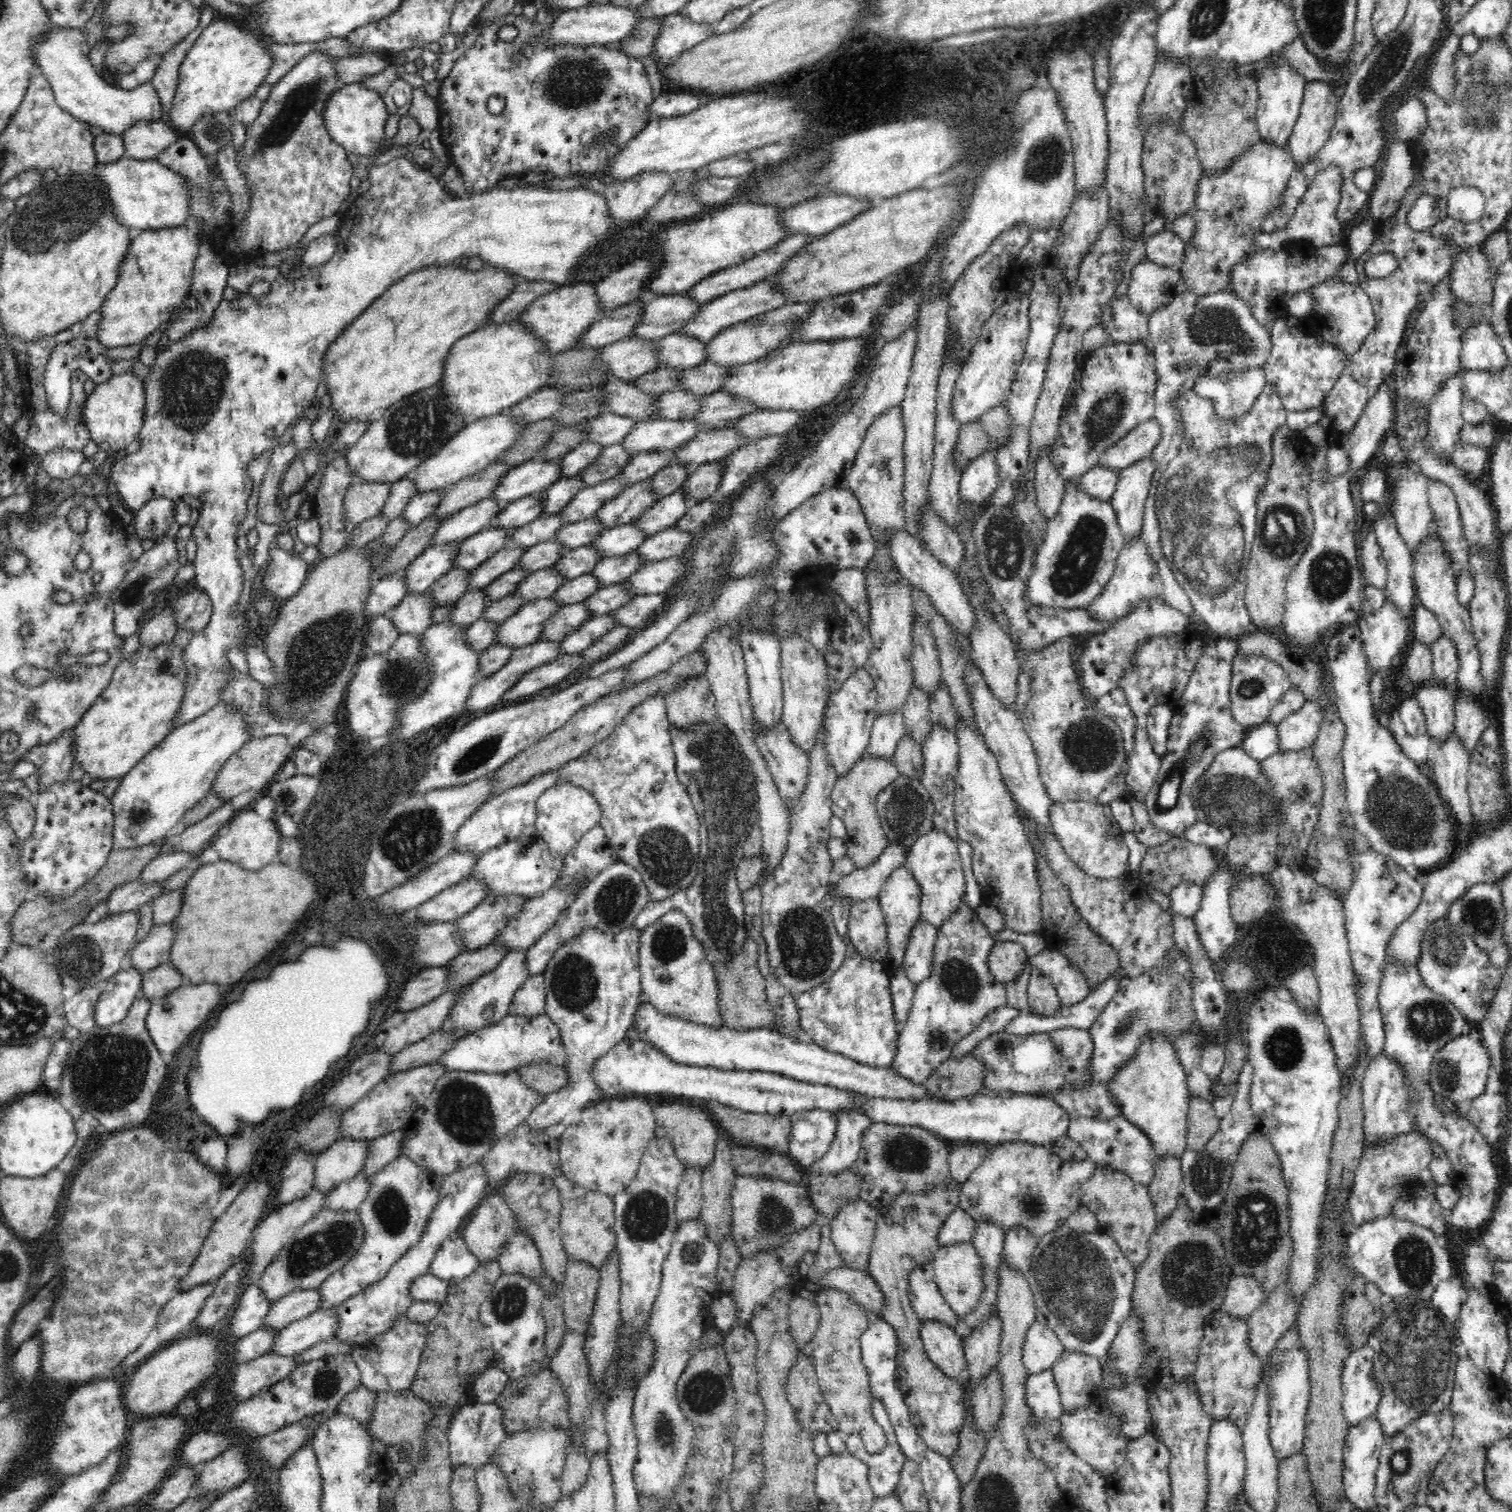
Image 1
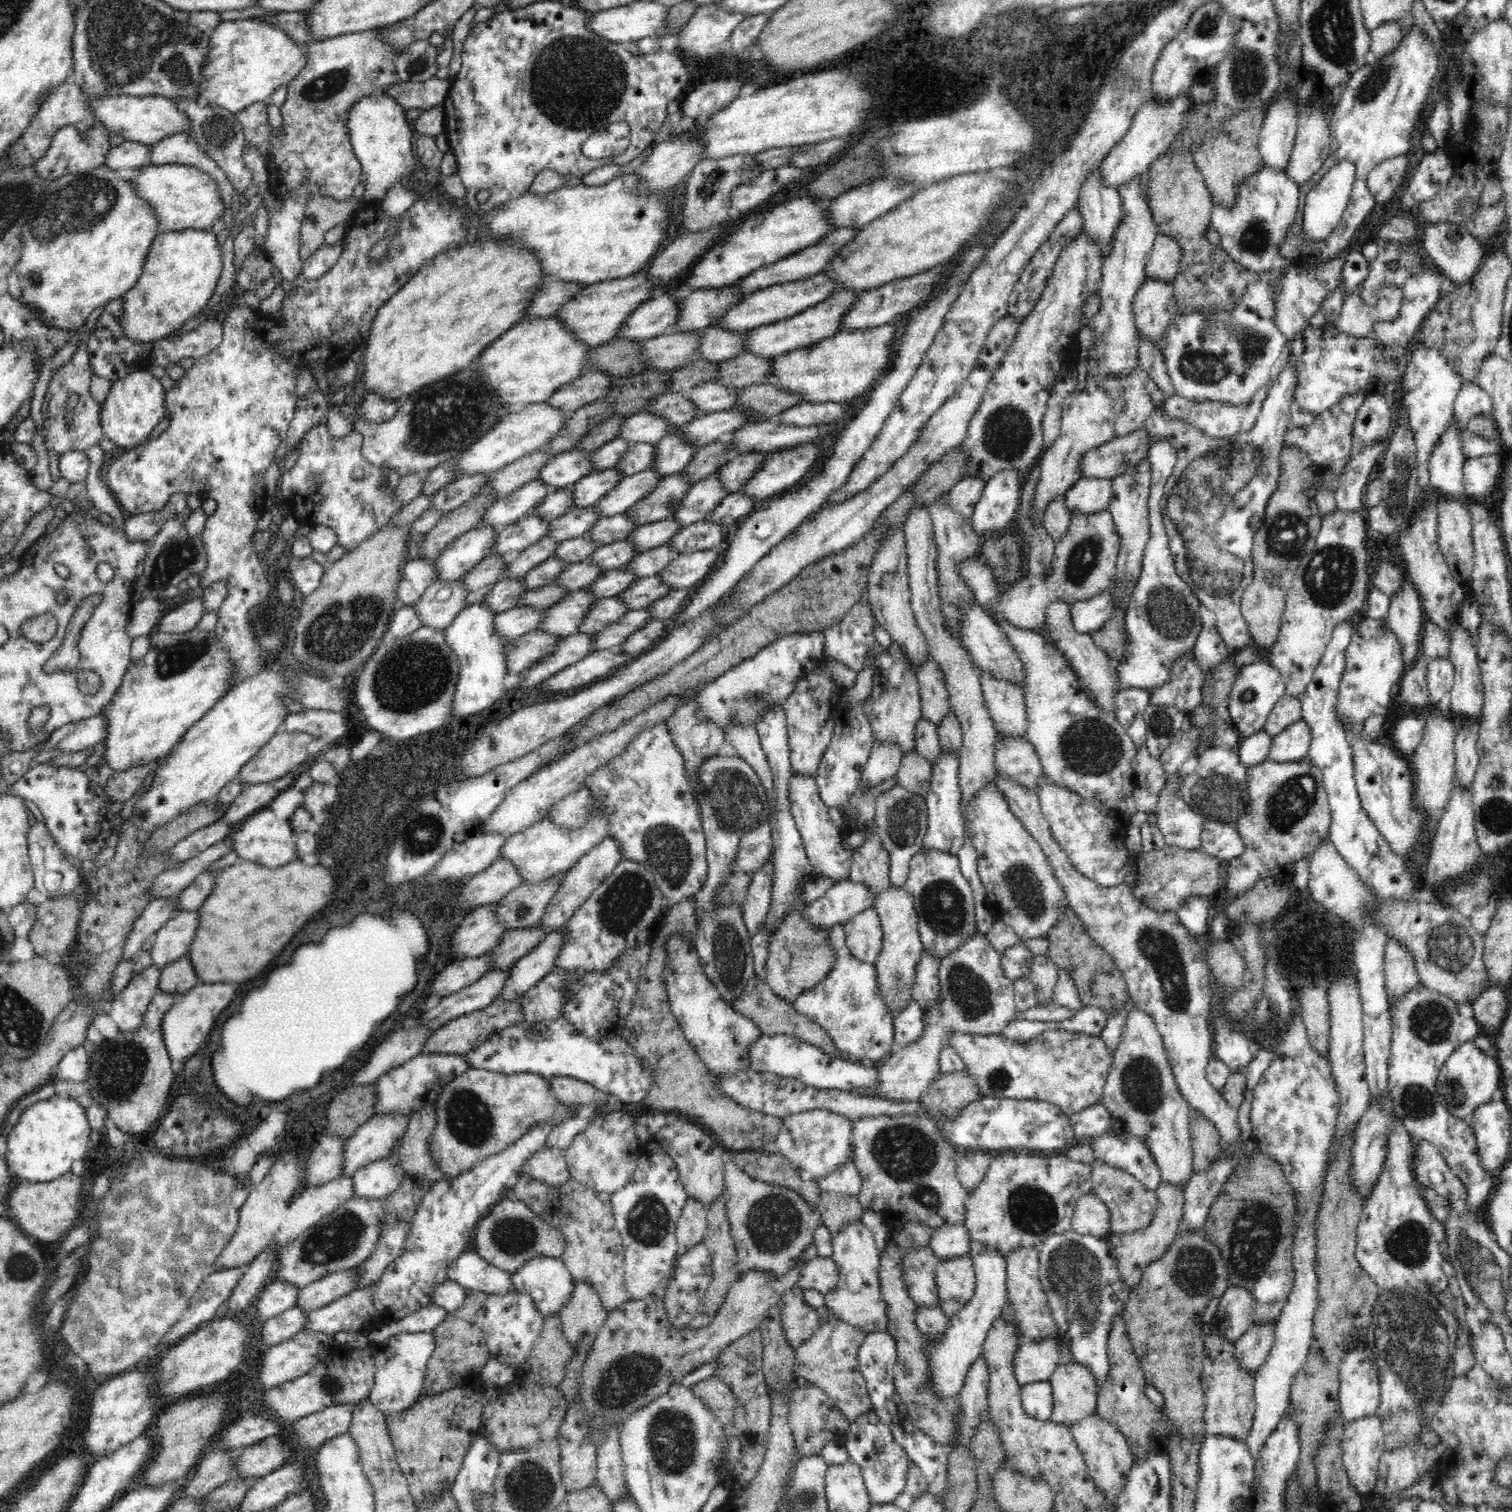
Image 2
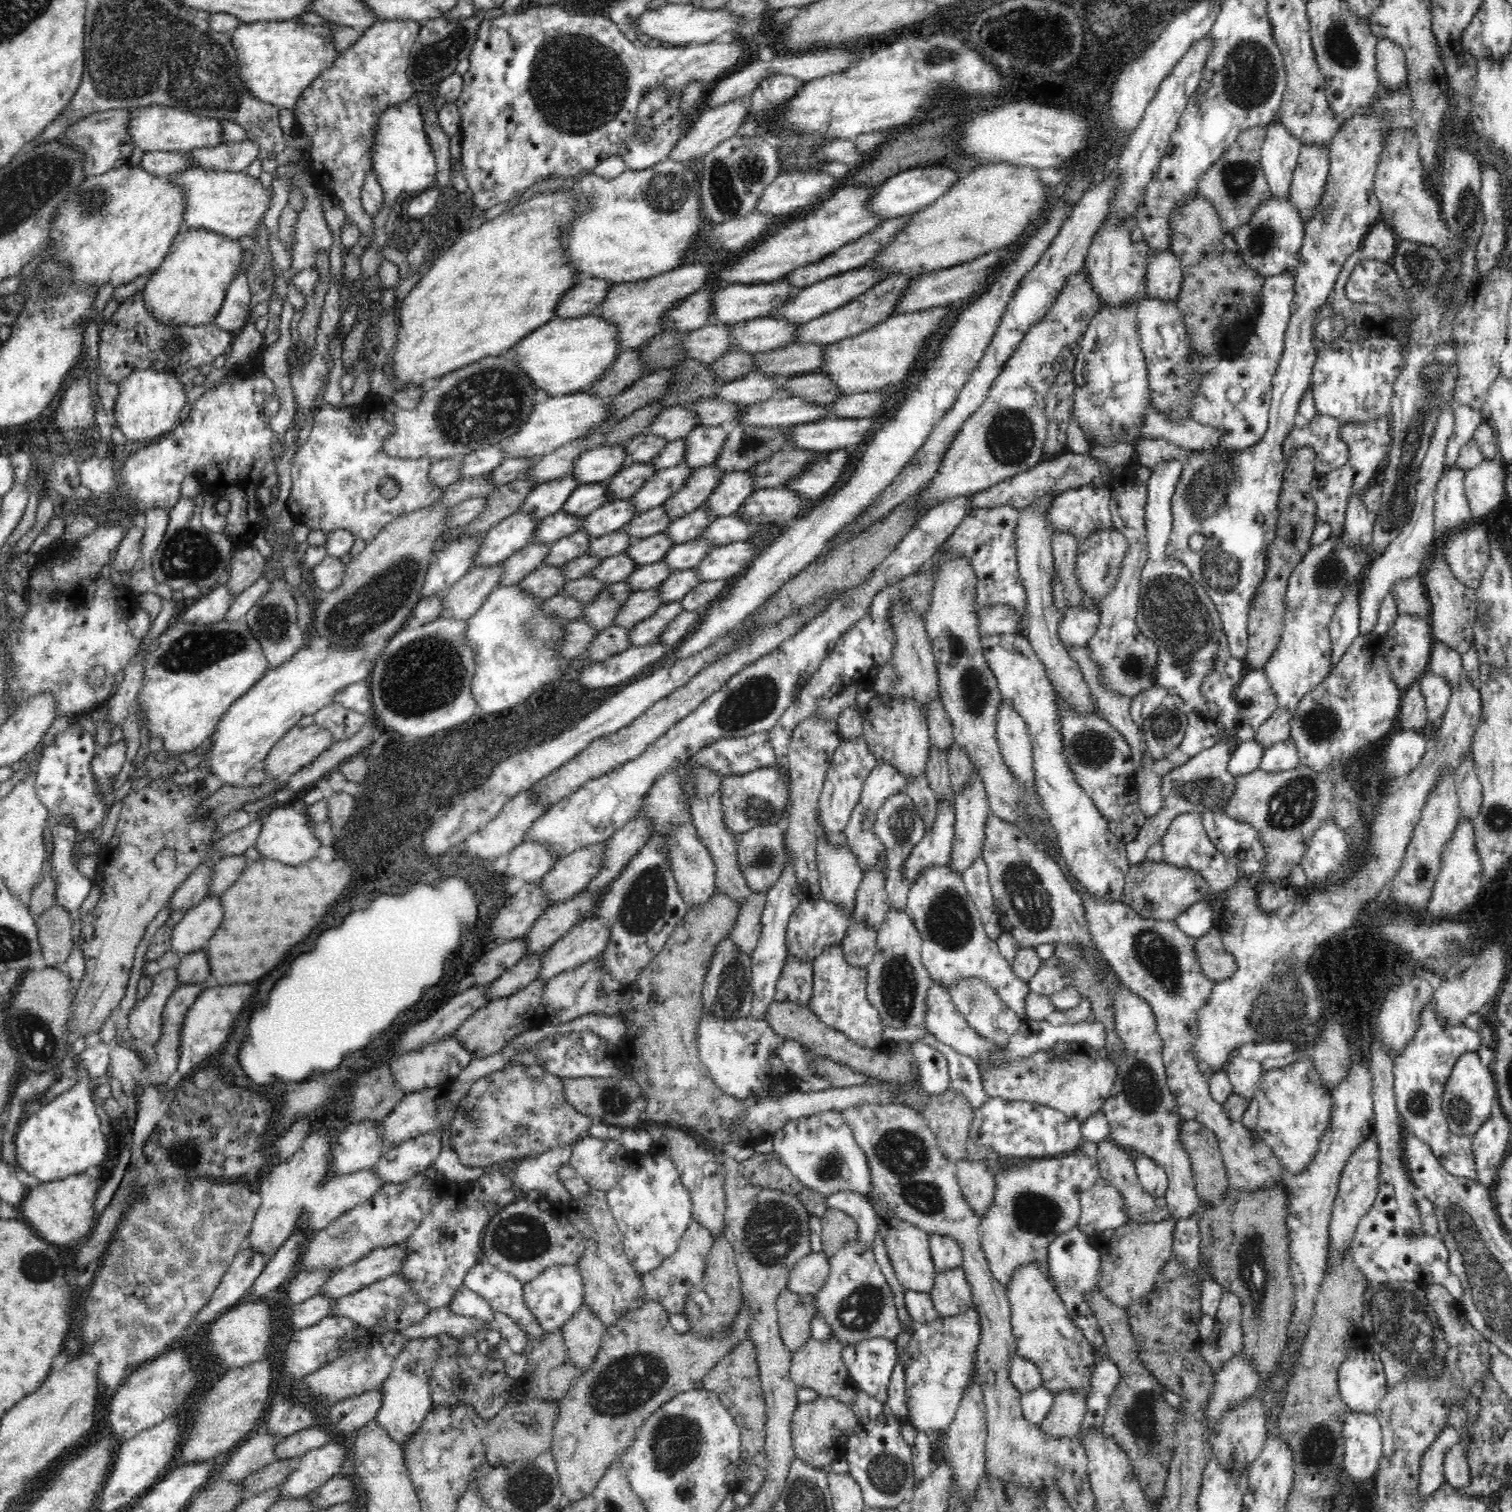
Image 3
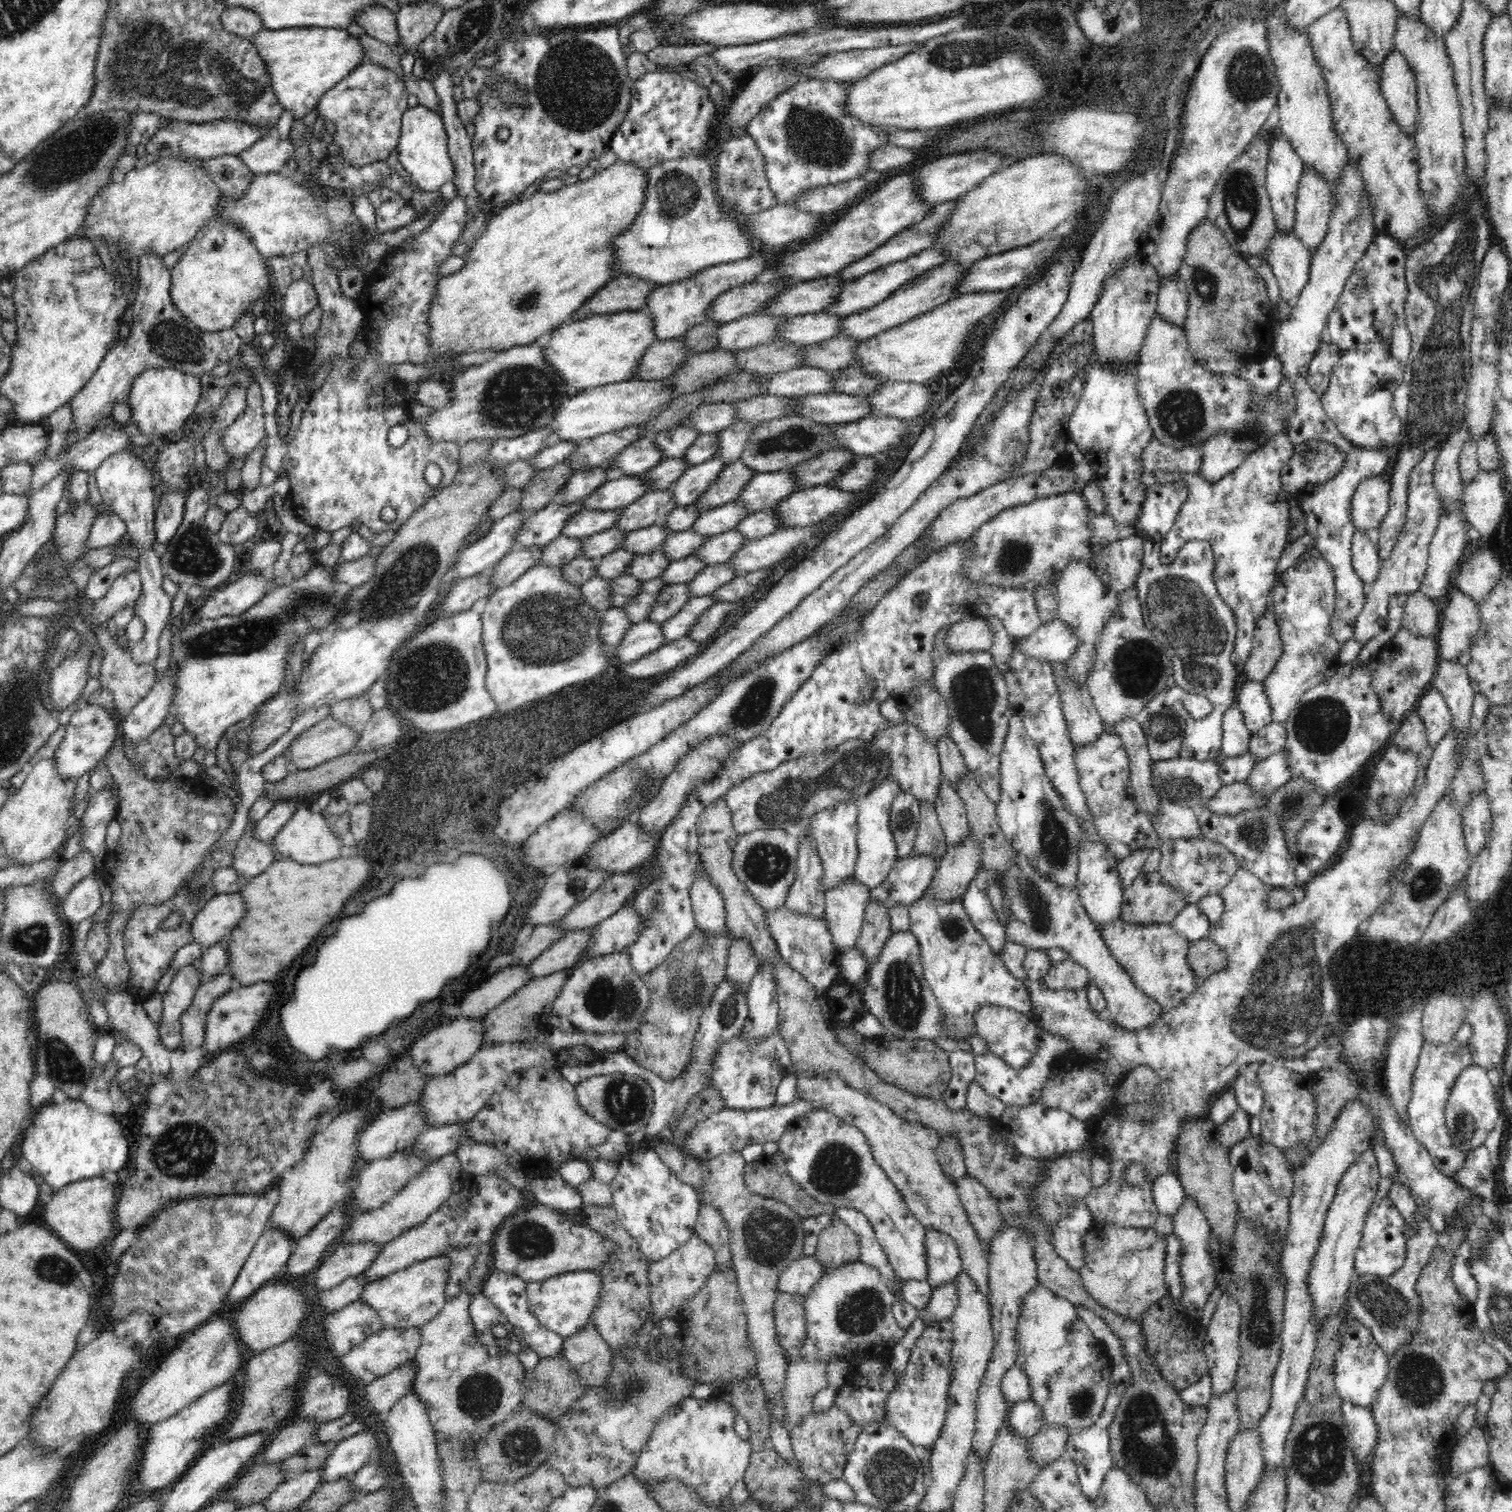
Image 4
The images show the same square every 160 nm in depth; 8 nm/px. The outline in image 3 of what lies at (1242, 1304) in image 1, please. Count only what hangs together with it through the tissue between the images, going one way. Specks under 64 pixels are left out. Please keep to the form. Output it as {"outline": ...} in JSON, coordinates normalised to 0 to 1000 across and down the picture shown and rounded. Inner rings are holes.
{"outline":[[[809,854],[804,870],[805,877],[794,890],[794,896],[800,901],[803,910],[812,899],[823,893],[821,866],[820,858],[815,854]]]}

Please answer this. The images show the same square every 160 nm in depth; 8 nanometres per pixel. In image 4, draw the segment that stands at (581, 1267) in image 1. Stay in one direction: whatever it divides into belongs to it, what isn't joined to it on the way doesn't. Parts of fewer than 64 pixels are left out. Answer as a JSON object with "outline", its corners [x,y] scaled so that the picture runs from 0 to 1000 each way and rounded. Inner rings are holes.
{"outline":[[[391,873],[382,881],[372,884],[371,894],[389,918],[397,917],[404,908],[405,894]]]}

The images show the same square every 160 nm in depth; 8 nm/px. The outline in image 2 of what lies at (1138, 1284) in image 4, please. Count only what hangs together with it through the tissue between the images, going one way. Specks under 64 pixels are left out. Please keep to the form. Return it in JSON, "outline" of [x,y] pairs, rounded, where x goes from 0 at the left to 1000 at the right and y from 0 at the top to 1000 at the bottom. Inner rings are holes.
{"outline":[[[768,782],[765,786],[766,798],[764,799],[764,804],[762,808],[753,815],[745,815],[745,817],[735,817],[733,819],[737,824],[737,829],[739,831],[739,839],[741,839],[741,845],[745,847],[743,851],[749,853],[755,845],[756,839],[763,835],[766,831],[768,831],[774,823],[778,819],[779,810],[781,809],[782,804],[782,799],[784,796],[784,786],[782,784],[776,784],[775,782]]]}

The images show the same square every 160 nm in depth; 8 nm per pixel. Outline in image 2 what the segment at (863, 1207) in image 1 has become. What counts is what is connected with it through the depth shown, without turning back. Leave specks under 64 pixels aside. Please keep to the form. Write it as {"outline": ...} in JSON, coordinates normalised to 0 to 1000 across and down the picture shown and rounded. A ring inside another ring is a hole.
{"outline":[[[563,808],[552,816],[550,832],[554,837],[556,847],[552,854],[546,856],[546,862],[552,870],[574,882],[587,880],[587,864],[581,854],[581,828],[578,816],[570,809]]]}

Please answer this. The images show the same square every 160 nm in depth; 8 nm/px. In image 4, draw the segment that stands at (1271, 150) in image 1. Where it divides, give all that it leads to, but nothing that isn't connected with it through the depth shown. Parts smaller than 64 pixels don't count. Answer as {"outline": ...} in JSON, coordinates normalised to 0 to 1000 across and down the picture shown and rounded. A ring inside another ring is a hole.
{"outline":[[[845,151],[839,160],[837,172],[845,184],[847,198],[851,199],[852,204],[855,203],[866,185],[868,167],[861,161],[856,151],[847,153]]]}

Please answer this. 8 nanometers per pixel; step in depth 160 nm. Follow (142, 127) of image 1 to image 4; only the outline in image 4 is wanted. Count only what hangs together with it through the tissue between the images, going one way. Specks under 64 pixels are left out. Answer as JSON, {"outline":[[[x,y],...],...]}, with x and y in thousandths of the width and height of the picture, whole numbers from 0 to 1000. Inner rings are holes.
{"outline":[[[183,87],[172,91],[157,104],[168,114],[188,114],[189,106],[194,104],[194,94],[186,93]]]}

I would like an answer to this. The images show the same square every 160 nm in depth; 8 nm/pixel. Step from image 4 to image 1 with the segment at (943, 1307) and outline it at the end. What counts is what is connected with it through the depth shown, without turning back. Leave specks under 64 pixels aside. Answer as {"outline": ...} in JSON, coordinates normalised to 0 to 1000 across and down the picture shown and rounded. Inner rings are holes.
{"outline":[[[644,821],[636,823],[627,823],[622,824],[616,833],[618,840],[618,847],[624,856],[626,861],[632,870],[640,870],[647,865],[647,861],[651,856],[651,835],[649,831],[646,828]]]}

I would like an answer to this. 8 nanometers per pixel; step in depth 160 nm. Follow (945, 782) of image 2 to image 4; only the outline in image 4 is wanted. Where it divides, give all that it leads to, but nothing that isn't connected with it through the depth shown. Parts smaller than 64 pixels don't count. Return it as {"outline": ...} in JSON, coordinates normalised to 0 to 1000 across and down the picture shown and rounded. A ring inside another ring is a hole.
{"outline":[[[603,565],[595,570],[597,574],[594,577],[589,576],[583,585],[575,588],[576,594],[583,596],[587,602],[593,598],[601,600],[607,595],[615,587],[621,571],[612,565]]]}

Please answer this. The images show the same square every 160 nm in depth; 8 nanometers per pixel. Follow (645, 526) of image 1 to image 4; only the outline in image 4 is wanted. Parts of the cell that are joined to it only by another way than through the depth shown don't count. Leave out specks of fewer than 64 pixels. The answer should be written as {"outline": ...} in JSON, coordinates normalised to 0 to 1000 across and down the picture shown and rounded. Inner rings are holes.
{"outline":[[[523,312],[501,312],[496,316],[495,320],[492,321],[491,327],[488,328],[488,331],[492,333],[492,335],[496,339],[509,337],[512,333],[516,331],[521,329],[524,325],[528,325],[529,321],[525,318]]]}

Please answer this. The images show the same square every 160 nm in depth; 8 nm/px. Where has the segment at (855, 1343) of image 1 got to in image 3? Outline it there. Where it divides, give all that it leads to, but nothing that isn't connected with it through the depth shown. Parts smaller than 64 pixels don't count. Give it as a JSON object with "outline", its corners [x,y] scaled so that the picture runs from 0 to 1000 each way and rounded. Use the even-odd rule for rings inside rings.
{"outline":[[[550,883],[547,886],[538,886],[533,888],[533,889],[527,894],[524,894],[522,911],[525,913],[525,916],[528,919],[529,917],[534,917],[539,919],[542,925],[552,925],[559,929],[563,930],[566,925],[567,925],[567,919],[569,919],[566,913],[562,910],[561,904],[557,898],[557,893],[561,889],[560,887],[554,886]]]}

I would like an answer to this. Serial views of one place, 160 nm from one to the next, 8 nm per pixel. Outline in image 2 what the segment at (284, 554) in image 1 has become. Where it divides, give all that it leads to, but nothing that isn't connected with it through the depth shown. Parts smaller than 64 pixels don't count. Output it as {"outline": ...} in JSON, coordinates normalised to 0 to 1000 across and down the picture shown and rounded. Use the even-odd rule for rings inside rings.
{"outline":[[[193,369],[189,376],[190,383],[196,390],[201,394],[208,392],[212,386],[212,382],[216,375],[210,373],[207,369]]]}

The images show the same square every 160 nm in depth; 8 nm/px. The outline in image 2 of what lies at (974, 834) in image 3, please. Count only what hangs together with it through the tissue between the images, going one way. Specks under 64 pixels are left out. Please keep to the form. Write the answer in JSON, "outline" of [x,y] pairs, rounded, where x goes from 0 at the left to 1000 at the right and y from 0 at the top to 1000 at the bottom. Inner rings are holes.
{"outline":[[[604,335],[602,341],[599,343],[597,352],[600,363],[600,379],[603,392],[603,401],[607,415],[614,424],[616,436],[621,439],[624,444],[628,459],[628,468],[633,474],[637,484],[636,495],[634,497],[634,519],[635,519],[635,535],[638,536],[641,529],[653,517],[657,516],[658,511],[658,489],[659,484],[657,477],[653,472],[652,464],[649,454],[648,441],[641,434],[639,427],[631,421],[625,410],[622,392],[620,392],[620,362],[618,356],[617,346],[613,335]]]}

